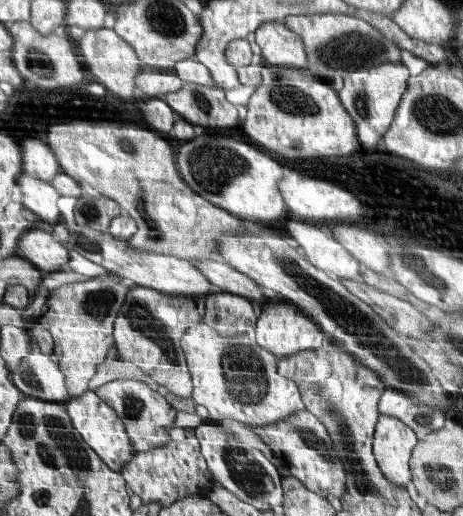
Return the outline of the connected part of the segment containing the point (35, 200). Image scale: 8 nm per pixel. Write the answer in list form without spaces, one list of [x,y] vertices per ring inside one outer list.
[[[24,174],[20,176],[20,187],[24,191],[24,205],[32,209],[37,217],[42,217],[48,223],[58,223],[62,216],[58,208],[60,194],[49,181],[38,179],[37,177]]]

